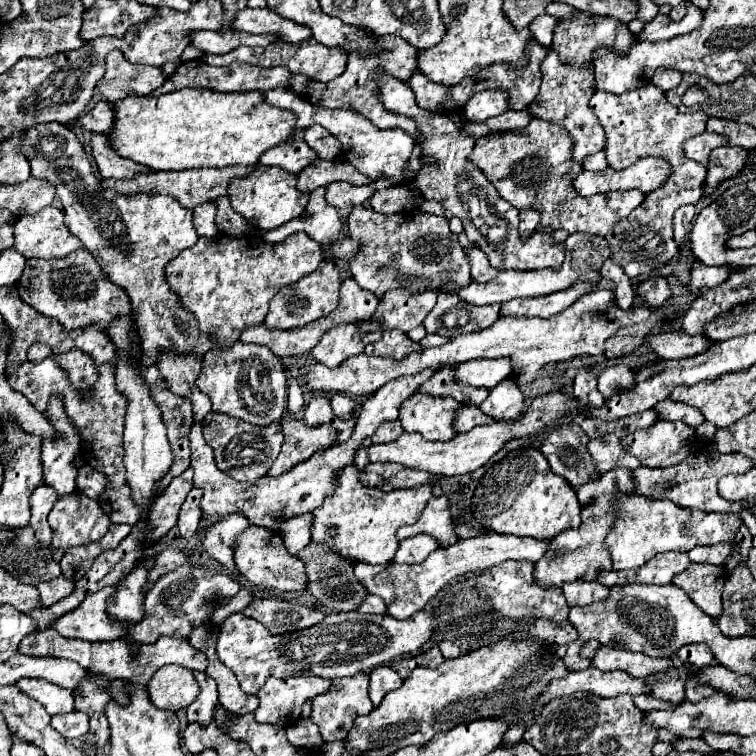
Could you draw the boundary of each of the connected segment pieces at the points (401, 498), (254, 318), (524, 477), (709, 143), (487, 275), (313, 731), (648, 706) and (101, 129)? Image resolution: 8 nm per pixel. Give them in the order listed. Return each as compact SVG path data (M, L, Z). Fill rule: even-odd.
M348 465L348 469L342 469L340 477L336 477L336 493L332 493L332 497L326 497L320 509L312 511L312 541L328 545L332 551L338 551L346 559L384 565L392 561L398 549L398 527L412 525L430 497L432 483L424 483L416 489L406 491L382 491L380 487L366 487L360 483L358 467Z
M220 233L214 239L200 237L194 247L188 247L178 257L174 257L166 265L166 281L168 281L170 289L176 293L178 303L196 317L200 333L204 333L204 337L214 339L212 349L224 351L240 339L240 333L246 327L262 325L270 299L282 287L292 285L300 277L312 273L320 265L322 259L324 259L324 255L322 255L320 245L316 241L312 241L306 233L294 233L292 237L288 237L286 241L276 243L276 245L266 243L260 237L256 237L256 239L254 237L228 237L228 235Z
M516 449L486 469L472 497L472 515L482 527L534 539L554 539L558 533L580 525L580 501L574 487L552 473L538 449Z
M700 133L696 137L692 137L690 141L684 143L684 153L686 157L706 165L708 163L708 155L714 147L720 147L720 145L726 145L726 139L722 135L716 135L716 133Z
M466 249L466 253L470 257L472 279L474 281L488 283L488 281L492 281L492 277L496 277L498 269L492 269L492 265L488 265L488 257L484 257L484 251L480 251L480 249Z
M300 719L296 721L296 725L288 727L286 737L292 745L304 747L304 749L320 749L324 745L318 733L318 725L314 725L310 719Z
M636 695L636 697L634 697L634 703L636 703L636 707L642 709L642 711L652 711L652 709L676 709L676 705L672 705L672 703L662 703L662 701L658 701L658 699L650 697L650 695Z
M100 101L94 105L92 111L88 111L84 117L78 119L80 127L84 127L86 131L94 131L94 133L108 133L114 127L114 105L110 101Z

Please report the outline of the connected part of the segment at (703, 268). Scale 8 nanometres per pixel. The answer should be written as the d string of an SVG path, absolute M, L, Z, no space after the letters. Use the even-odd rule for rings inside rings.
M696 261L690 271L690 283L686 285L690 295L700 295L706 289L714 289L716 285L722 285L728 279L728 273L732 269L728 265L722 267L708 267L702 261Z

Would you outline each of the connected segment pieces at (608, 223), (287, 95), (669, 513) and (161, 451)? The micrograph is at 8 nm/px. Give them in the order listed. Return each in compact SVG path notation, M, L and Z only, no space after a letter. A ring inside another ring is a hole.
M532 119L524 133L494 133L480 137L474 145L470 161L482 169L488 181L498 189L500 197L516 209L536 209L542 215L540 227L544 229L566 229L568 233L590 233L608 235L612 225L622 217L628 217L636 209L644 195L636 189L612 191L604 195L580 197L572 181L580 173L578 163L570 155L572 139L568 133L548 121Z
M278 87L272 89L268 93L264 93L266 101L280 107L280 109L290 109L296 113L298 123L296 123L296 131L304 131L306 127L318 123L324 129L328 129L332 135L336 135L344 147L346 159L366 177L370 177L372 181L378 181L380 177L392 181L394 185L400 185L400 181L404 185L408 185L408 181L404 181L404 169L408 169L408 161L414 149L414 139L404 133L402 129L378 129L376 125L372 125L366 117L348 111L348 109L324 109L324 107L316 107L310 101L298 97L296 93L292 93L290 89Z
M628 497L628 501L620 501L620 517L616 517L616 525L612 525L608 539L604 539L604 547L610 551L612 569L632 569L644 565L658 553L666 551L690 551L696 545L716 545L734 539L736 529L742 519L736 513L706 513L698 509L680 509L668 499L648 499L648 497Z
M134 317L116 319L108 327L106 335L112 339L112 343L116 345L116 349L120 351L120 363L116 367L116 389L128 397L128 411L126 411L126 425L124 425L124 449L126 449L126 453L124 453L124 467L126 467L126 481L132 487L134 501L138 505L142 505L142 503L150 505L152 499L154 499L156 481L160 477L164 477L166 471L172 465L172 451L170 451L170 445L168 445L166 425L162 423L160 409L150 399L150 391L144 385L144 381L126 363L126 359L130 357L130 353L128 353L128 345L130 345L130 339L128 339L130 327L128 325L130 325L130 321L134 321Z

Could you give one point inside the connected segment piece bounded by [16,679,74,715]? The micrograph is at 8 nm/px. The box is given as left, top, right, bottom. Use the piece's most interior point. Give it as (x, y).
(56, 700)

